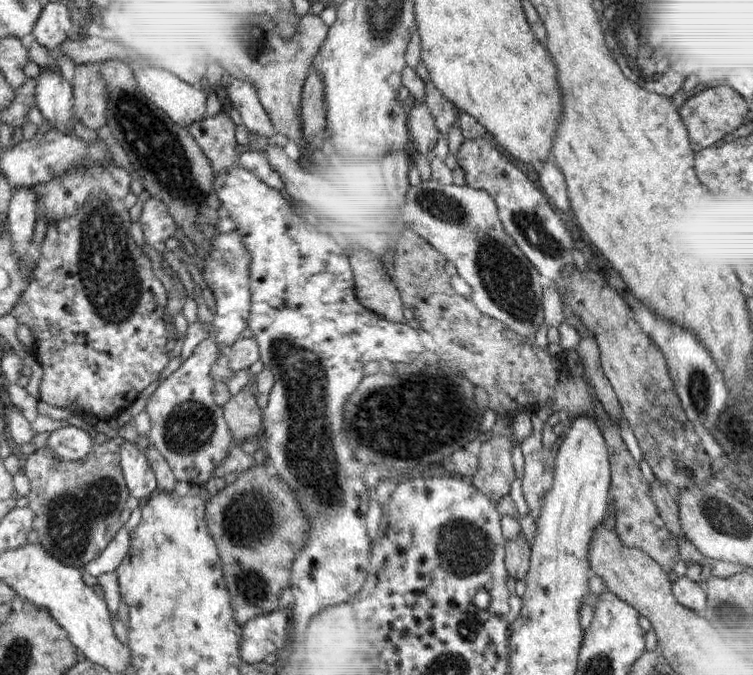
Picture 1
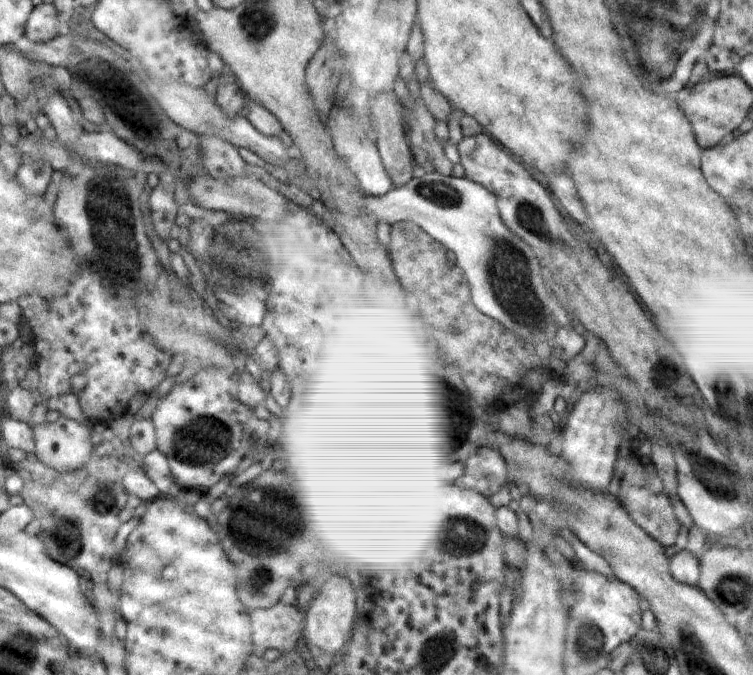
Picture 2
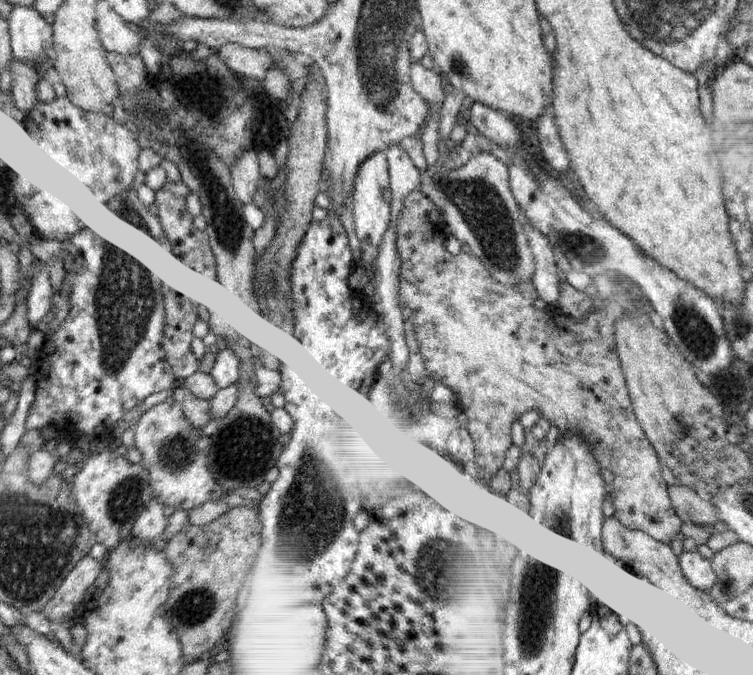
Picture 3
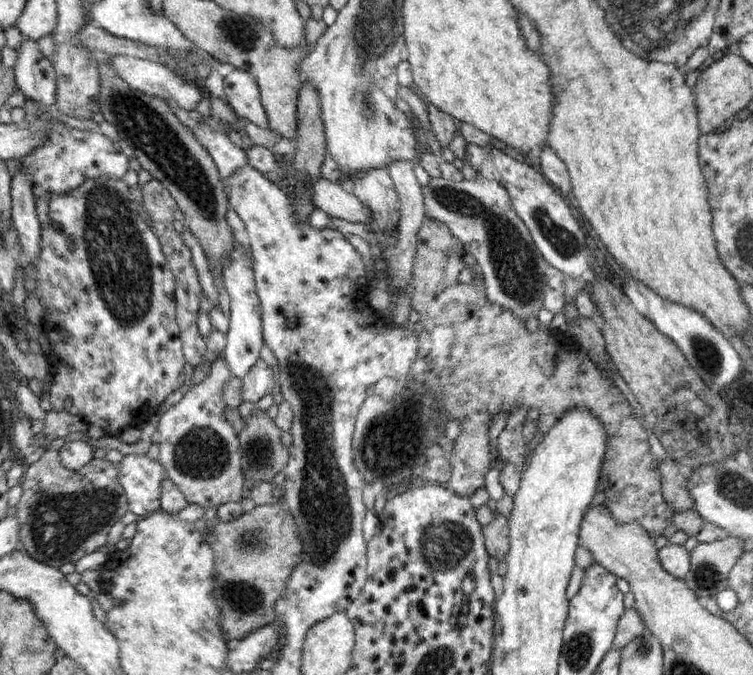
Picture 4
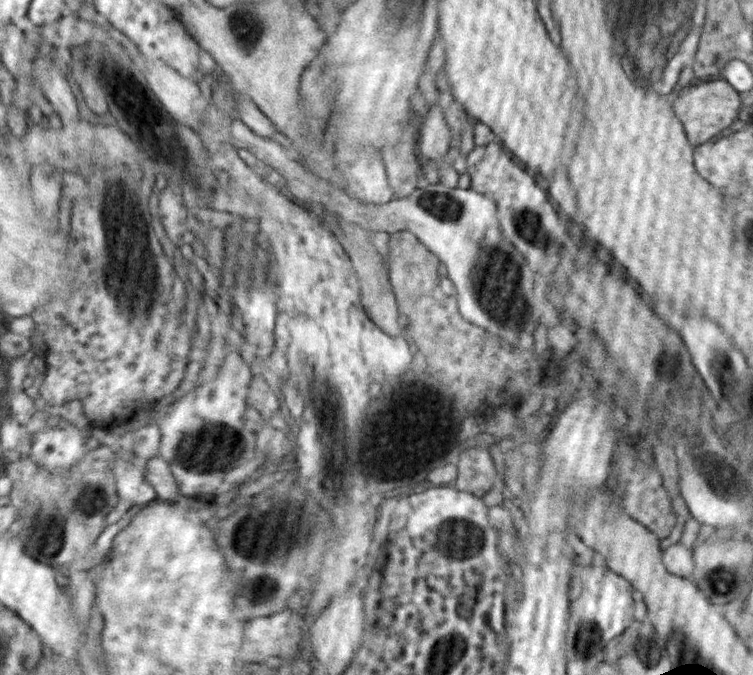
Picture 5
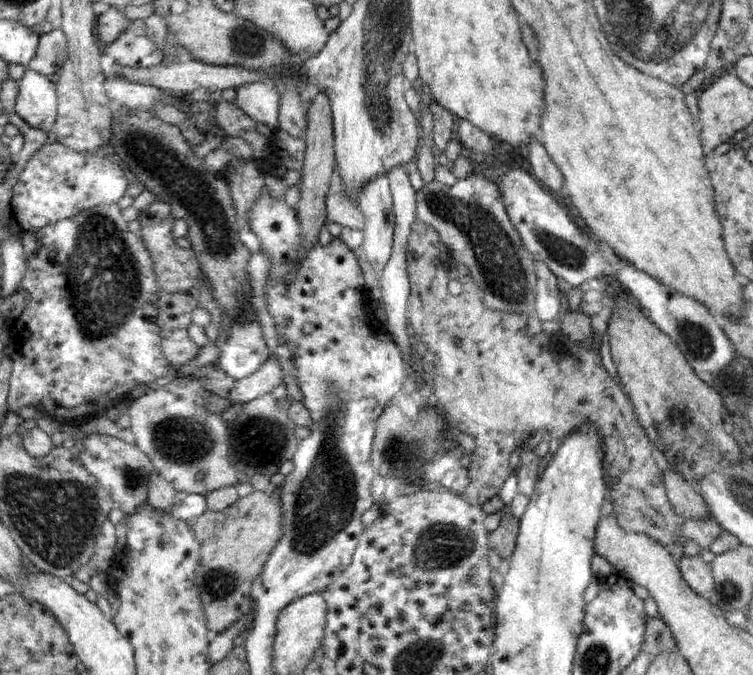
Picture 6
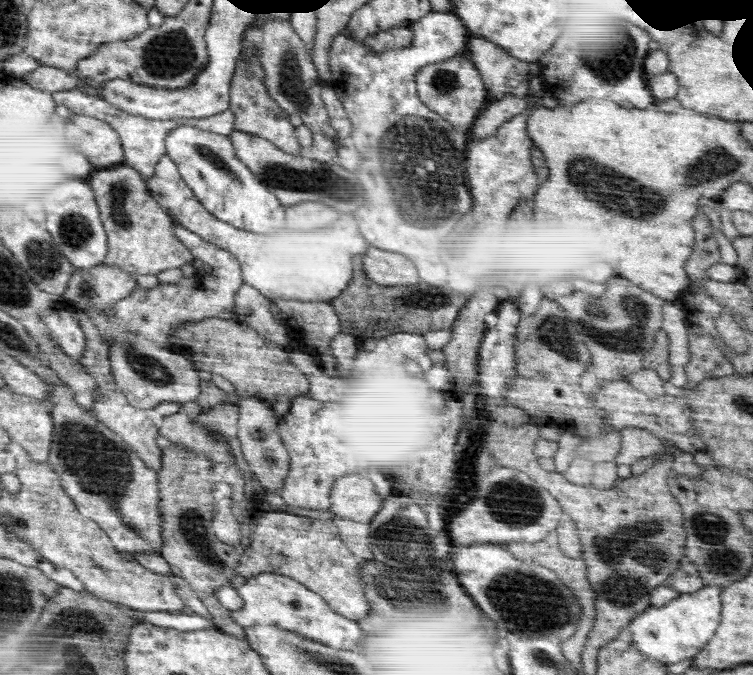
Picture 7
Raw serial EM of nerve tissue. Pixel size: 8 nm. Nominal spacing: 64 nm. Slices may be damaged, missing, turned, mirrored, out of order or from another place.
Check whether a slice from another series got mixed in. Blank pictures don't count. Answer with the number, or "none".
7

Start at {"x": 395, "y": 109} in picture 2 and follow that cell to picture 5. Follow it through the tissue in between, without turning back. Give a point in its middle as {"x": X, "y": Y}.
{"x": 402, "y": 169}

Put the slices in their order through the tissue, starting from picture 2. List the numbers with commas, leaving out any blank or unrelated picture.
2, 5, 1, 4, 6, 3

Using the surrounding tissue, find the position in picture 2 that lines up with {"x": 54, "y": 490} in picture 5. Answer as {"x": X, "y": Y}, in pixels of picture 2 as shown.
{"x": 65, "y": 490}

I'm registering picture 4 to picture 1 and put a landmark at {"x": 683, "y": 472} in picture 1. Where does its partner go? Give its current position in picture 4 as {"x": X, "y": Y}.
{"x": 698, "y": 438}

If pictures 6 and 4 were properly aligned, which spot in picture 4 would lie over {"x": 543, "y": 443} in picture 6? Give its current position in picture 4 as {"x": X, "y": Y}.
{"x": 527, "y": 432}

